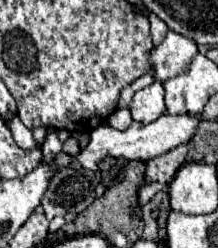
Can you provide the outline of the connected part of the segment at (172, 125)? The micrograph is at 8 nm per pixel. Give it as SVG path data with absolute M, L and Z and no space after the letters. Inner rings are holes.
M162 114L160 118L156 118L154 122L150 124L142 124L142 122L132 122L132 126L124 132L120 130L114 130L110 126L98 126L96 130L92 130L90 134L90 144L86 146L86 150L82 150L76 160L92 170L96 176L102 180L101 174L98 168L98 162L104 158L104 156L124 156L128 160L140 160L140 162L148 162L152 158L158 158L170 150L174 150L176 146L180 144L188 144L194 136L194 132L198 130L198 124L200 124L200 116L198 114L178 114L178 116L172 116L172 114Z

